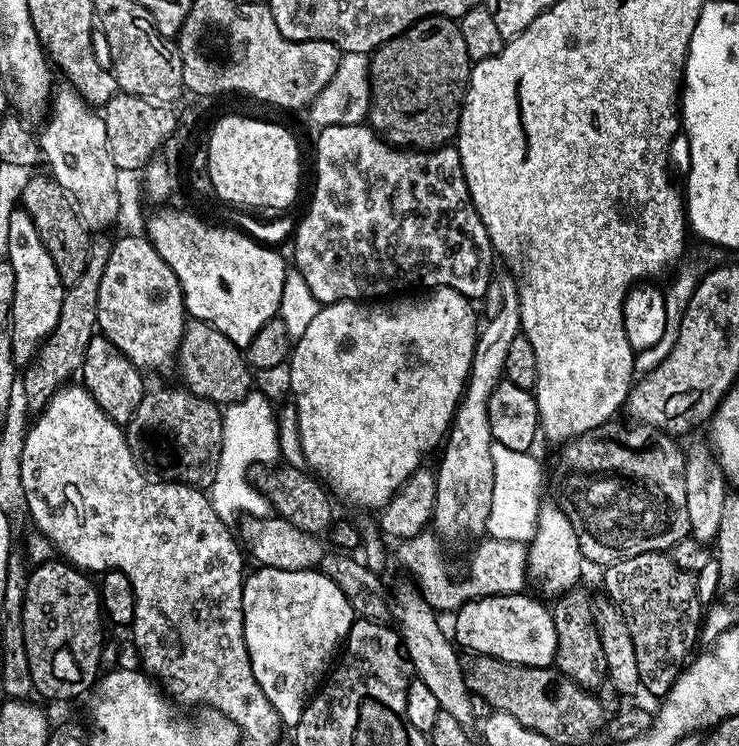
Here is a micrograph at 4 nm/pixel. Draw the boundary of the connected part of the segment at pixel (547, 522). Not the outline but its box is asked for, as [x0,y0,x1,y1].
[527,498,586,598]

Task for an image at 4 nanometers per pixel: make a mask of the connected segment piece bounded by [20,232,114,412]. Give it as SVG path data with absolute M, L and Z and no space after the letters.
M98 232L89 239L86 270L83 272L78 282L69 285L69 287L65 289L62 302L62 314L59 315L55 329L44 341L42 347L36 352L35 358L25 367L25 370L21 375L20 379L24 384L28 406L32 412L37 412L43 409L45 405L48 404L54 393L56 393L57 389L63 387L64 384L73 377L71 376L72 372L76 371L77 373L83 367L86 346L92 341L92 337L96 334L97 329L96 322L99 283L102 282L103 271L106 270L107 259L110 256L110 250L114 243L113 237L110 238L108 235L110 234L106 232Z

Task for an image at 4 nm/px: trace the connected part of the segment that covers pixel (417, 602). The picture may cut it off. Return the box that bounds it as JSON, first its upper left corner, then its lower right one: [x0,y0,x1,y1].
[394,586,477,729]

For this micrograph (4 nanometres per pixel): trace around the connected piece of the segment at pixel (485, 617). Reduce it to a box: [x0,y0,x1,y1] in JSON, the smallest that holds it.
[454,592,556,667]

